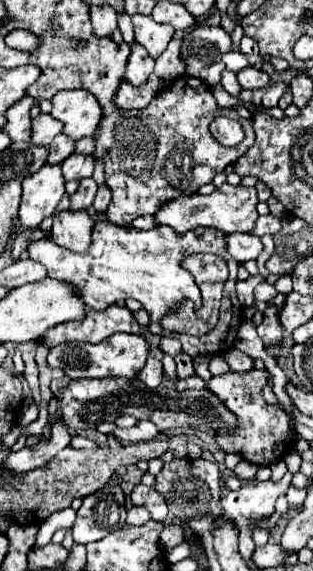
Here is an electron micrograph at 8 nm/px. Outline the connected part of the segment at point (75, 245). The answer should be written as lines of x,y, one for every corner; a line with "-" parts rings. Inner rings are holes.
58,211
54,217
50,239
70,251
86,251
90,247
94,219
86,211

